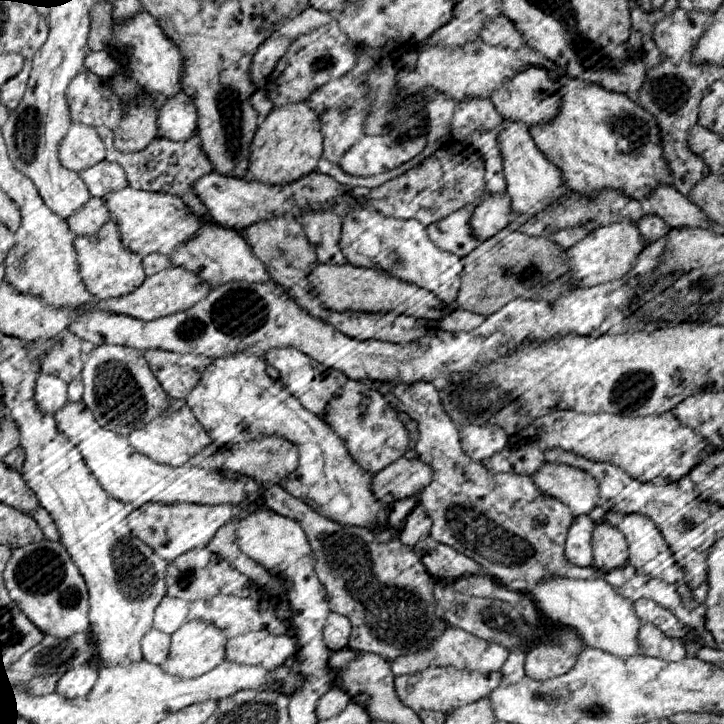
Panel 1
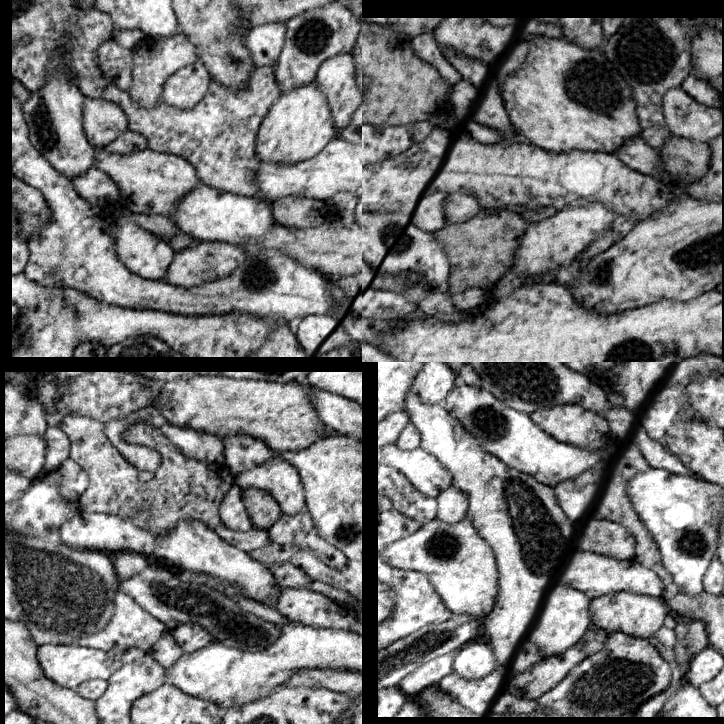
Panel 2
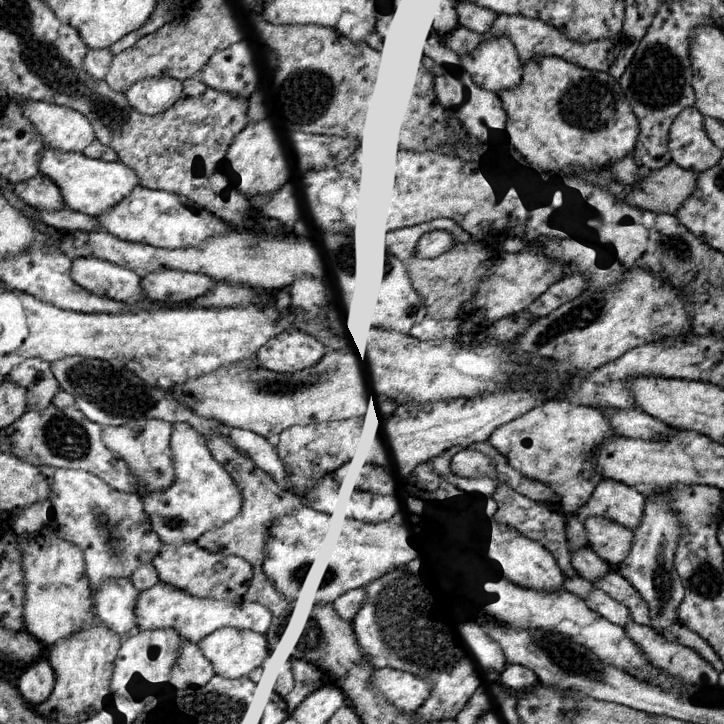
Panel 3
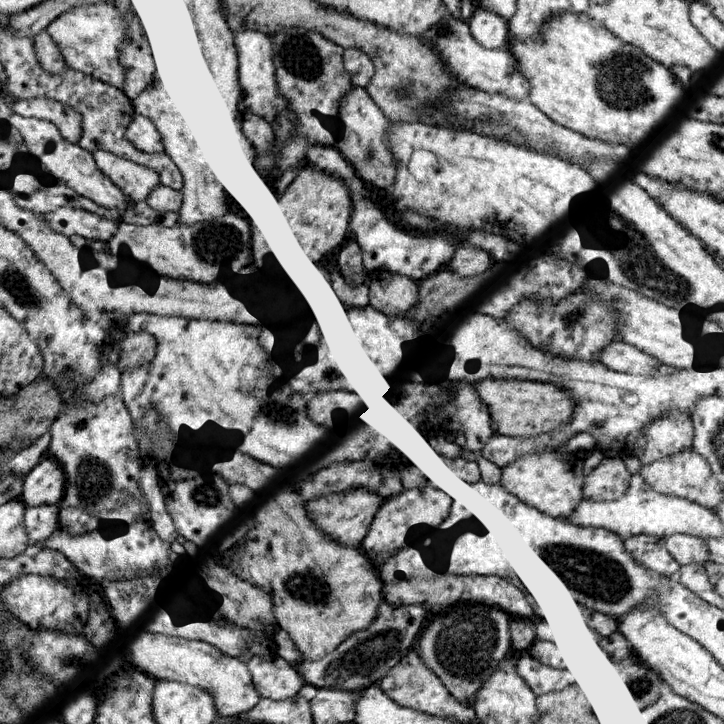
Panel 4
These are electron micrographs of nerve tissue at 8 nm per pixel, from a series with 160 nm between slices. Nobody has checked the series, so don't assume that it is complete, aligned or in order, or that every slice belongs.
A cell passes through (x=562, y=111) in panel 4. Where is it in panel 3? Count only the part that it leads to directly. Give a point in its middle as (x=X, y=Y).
(x=562, y=119)

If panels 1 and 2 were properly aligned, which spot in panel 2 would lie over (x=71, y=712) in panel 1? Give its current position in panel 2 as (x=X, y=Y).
(x=479, y=685)

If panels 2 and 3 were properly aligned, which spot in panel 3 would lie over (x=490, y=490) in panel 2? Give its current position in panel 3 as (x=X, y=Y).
(x=65, y=498)

